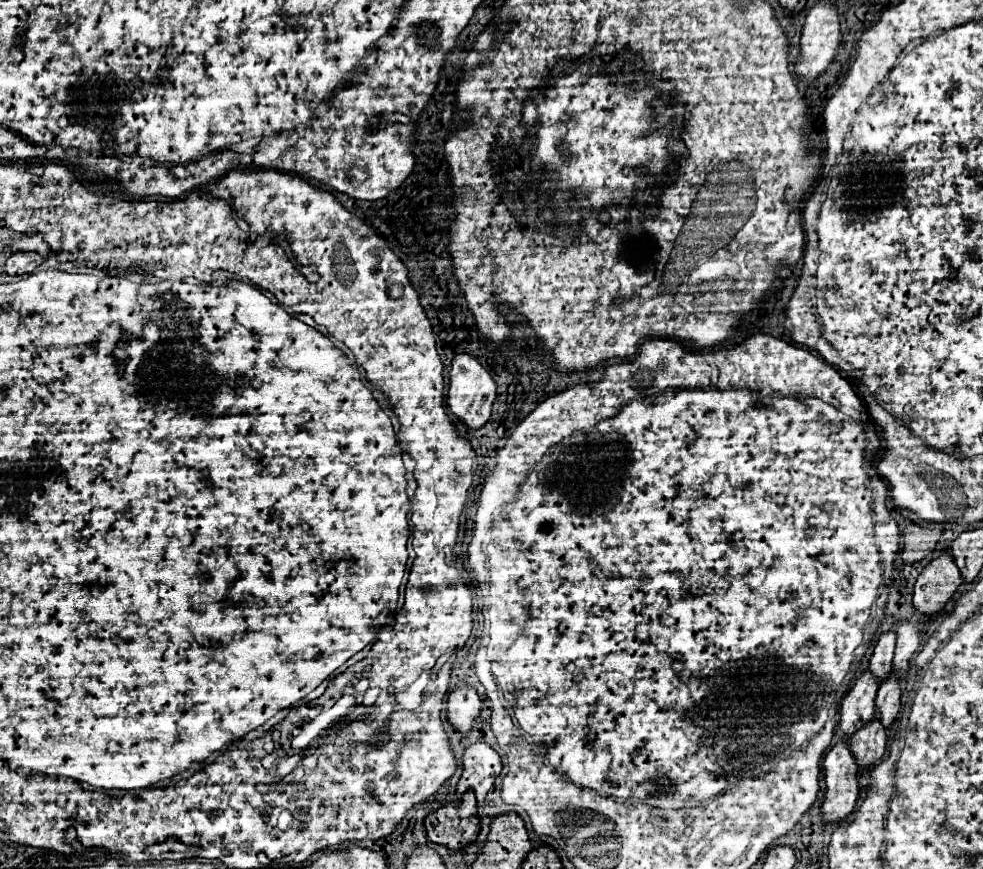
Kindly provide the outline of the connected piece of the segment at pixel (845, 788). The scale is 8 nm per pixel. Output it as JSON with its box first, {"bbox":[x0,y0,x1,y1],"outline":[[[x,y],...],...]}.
{"bbox":[822,741,858,823],"outline":[[[838,741],[824,757],[826,795],[822,799],[822,823],[840,823],[856,807],[858,779],[856,763],[846,741]]]}

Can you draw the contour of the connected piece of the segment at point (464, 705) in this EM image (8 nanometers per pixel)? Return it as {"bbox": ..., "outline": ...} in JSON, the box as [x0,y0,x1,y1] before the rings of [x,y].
{"bbox":[446,685,482,735],"outline":[[[460,685],[460,689],[456,689],[456,691],[452,691],[448,695],[448,707],[446,707],[448,721],[462,735],[466,735],[466,733],[470,733],[474,729],[480,711],[482,711],[480,697],[468,685]]]}

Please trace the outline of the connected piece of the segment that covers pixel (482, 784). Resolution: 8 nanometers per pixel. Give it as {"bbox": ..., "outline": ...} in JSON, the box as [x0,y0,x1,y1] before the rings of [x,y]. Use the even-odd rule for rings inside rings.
{"bbox":[456,741,502,815],"outline":[[[478,741],[464,751],[462,765],[464,773],[458,781],[456,793],[462,795],[466,791],[474,791],[478,801],[478,815],[482,815],[486,793],[494,787],[494,779],[502,771],[502,761],[492,747],[488,747],[484,741]]]}

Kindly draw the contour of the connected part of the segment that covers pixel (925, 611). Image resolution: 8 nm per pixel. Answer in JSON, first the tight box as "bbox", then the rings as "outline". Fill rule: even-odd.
{"bbox":[914,553,962,619],"outline":[[[948,553],[928,563],[914,585],[914,609],[920,617],[930,619],[944,611],[946,601],[962,585],[960,571]]]}

